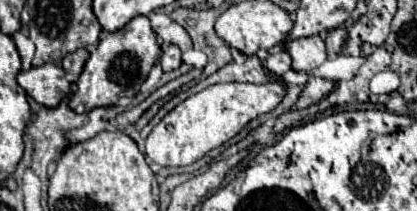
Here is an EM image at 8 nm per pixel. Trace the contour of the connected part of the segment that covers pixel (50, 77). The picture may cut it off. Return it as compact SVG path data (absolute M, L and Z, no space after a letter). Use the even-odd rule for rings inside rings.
M53 63L21 71L17 81L39 105L49 109L55 109L71 89L71 83L65 79L65 69Z

